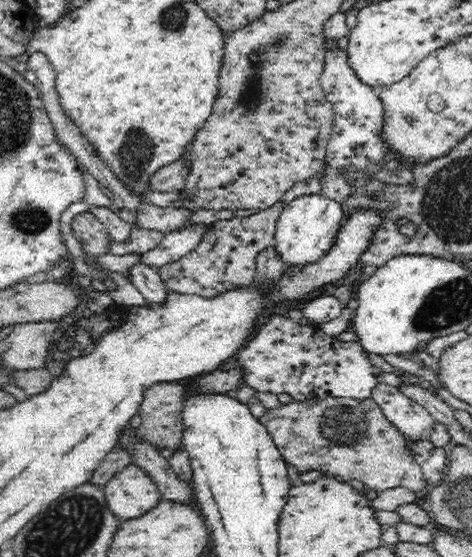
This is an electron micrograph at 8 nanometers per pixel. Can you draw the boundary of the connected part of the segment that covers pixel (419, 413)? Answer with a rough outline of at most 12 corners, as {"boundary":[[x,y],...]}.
{"boundary":[[397,387],[370,395],[410,439],[429,440],[433,417]]}

